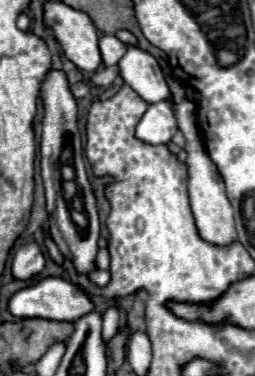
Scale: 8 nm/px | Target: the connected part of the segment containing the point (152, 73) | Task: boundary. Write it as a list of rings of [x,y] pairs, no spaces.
[[[127,44],[127,54],[119,60],[119,76],[149,104],[171,98],[157,60],[139,46]]]

